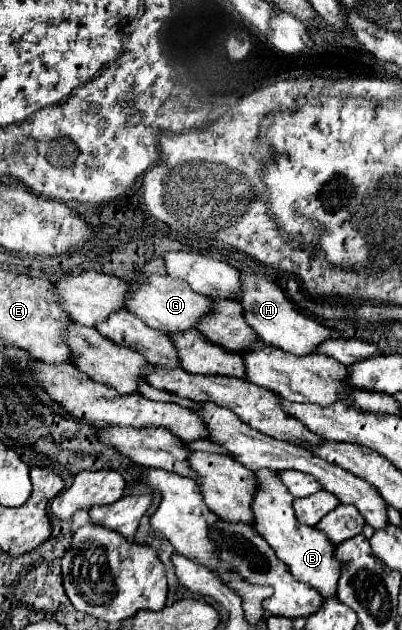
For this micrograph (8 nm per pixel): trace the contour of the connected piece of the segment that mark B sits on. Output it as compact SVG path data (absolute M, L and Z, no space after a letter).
M268 468L262 470L262 474L256 472L256 494L252 498L252 512L254 512L254 528L256 532L272 544L276 556L288 566L290 574L316 588L324 598L336 596L336 582L340 578L340 564L334 558L334 546L328 542L328 538L312 528L304 526L296 520L294 508L292 508L292 496L284 490L284 484L276 472L268 472Z

